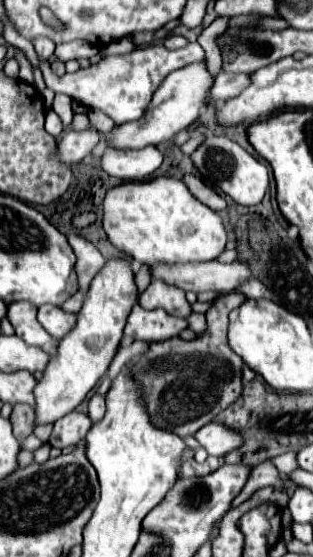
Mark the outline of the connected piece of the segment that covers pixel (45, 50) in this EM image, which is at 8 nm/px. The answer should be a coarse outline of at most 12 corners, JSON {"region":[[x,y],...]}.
{"region":[[35,38],[33,46],[41,58],[49,58],[55,42],[49,38]]}

